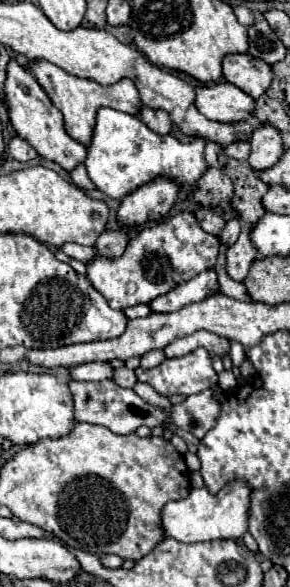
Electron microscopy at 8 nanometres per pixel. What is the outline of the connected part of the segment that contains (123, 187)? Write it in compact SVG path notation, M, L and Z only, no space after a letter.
M99 108L93 140L87 146L85 166L95 186L117 200L159 176L171 178L175 184L181 186L181 190L191 194L197 188L199 178L209 168L209 164L203 158L203 148L203 138L195 138L191 144L181 144L169 134L161 136L151 132L137 116L117 112L113 108Z

